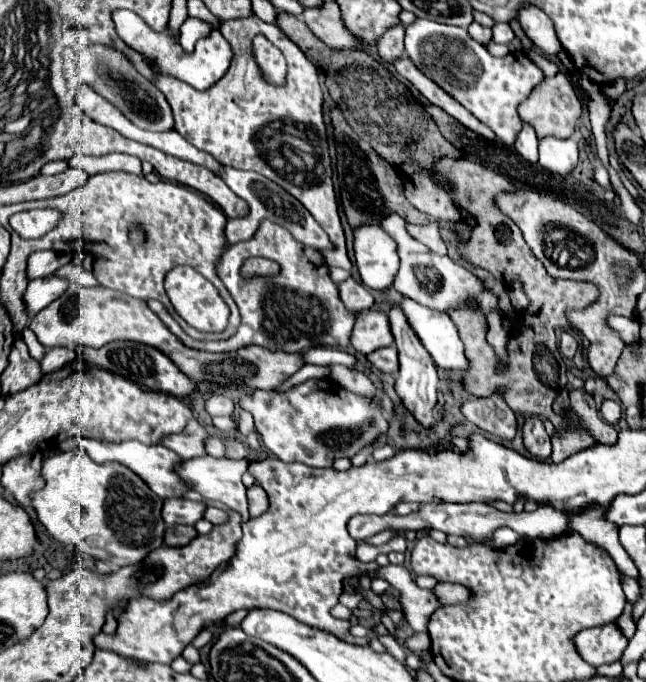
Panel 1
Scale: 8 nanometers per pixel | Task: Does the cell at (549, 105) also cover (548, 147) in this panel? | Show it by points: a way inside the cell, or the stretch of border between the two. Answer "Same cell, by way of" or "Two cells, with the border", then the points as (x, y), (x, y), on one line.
Two cells, with the border (538, 139), (544, 137), (568, 138), (575, 136)

